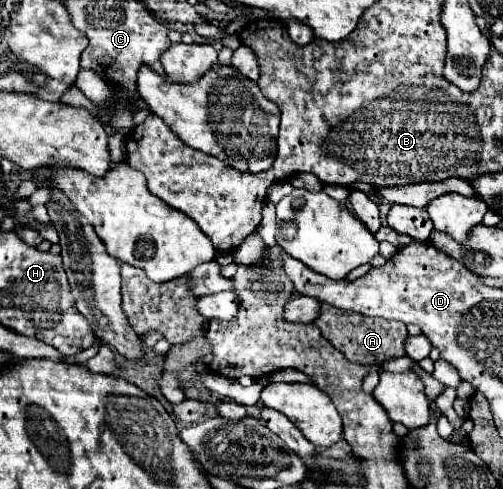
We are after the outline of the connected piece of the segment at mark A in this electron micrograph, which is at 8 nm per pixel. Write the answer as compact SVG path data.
M320 302L320 304L322 304L322 314L318 316L318 322L312 322L312 324L318 326L322 336L326 336L330 344L338 348L350 362L370 366L370 364L382 364L384 360L390 360L390 358L404 356L404 340L408 338L406 324L386 322L384 318L366 318L362 314L326 306L326 302Z

